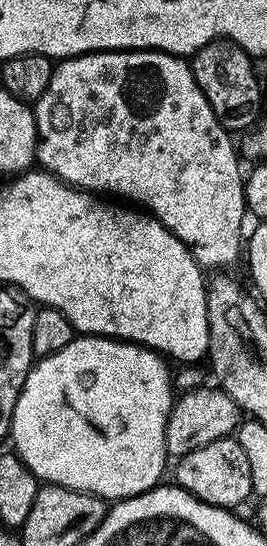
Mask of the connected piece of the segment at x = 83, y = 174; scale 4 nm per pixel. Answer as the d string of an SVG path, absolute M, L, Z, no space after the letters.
M148 49L91 51L88 55L71 55L54 66L53 76L51 81L47 81L47 89L43 93L43 97L39 97L36 101L35 114L37 117L36 162L50 175L57 176L60 182L90 193L104 193L106 196L118 195L121 198L118 200L128 201L130 204L144 209L154 219L159 220L175 237L179 237L179 241L185 243L185 246L192 251L198 268L229 269L227 267L231 266L240 255L242 258L241 218L247 215L247 208L243 170L241 171L240 165L237 164L239 151L235 146L234 136L226 131L225 126L217 120L207 97L203 97L203 89L199 89L193 76L193 68L184 58L168 55L165 51Z

